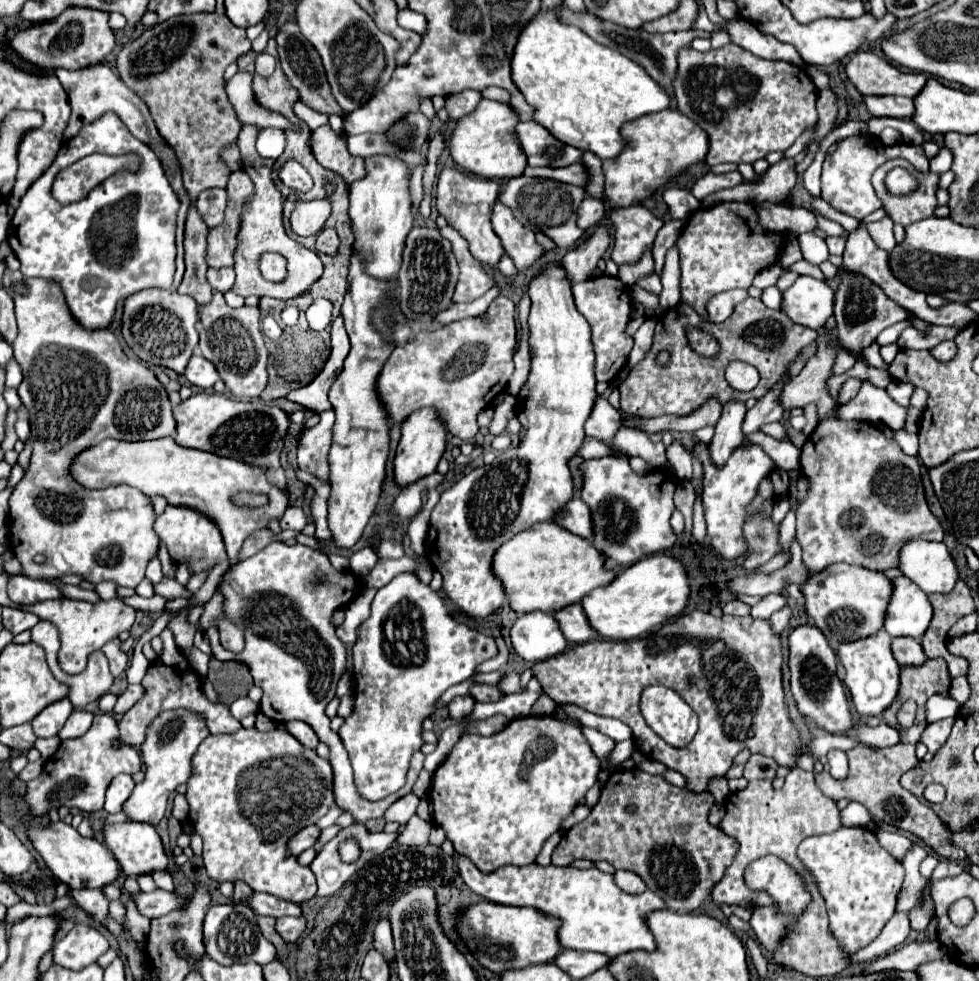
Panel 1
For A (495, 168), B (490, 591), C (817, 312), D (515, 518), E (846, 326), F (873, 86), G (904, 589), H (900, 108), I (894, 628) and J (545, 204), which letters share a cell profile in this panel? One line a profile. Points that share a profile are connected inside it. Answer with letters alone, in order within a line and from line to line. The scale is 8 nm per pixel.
A
B D
C
E
F
G I
H
J

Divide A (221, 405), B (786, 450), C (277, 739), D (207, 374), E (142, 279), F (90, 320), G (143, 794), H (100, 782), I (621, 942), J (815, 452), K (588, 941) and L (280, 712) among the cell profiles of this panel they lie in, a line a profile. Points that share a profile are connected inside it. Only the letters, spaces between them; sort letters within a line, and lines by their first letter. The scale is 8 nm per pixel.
A
B
C
D
E F
G
H
I K
J
L

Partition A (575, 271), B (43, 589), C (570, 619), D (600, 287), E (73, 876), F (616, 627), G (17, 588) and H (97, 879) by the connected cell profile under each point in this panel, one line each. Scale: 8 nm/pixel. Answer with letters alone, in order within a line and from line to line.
A
B G
C
D
E H
F

